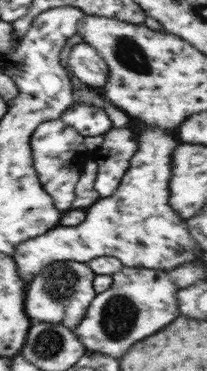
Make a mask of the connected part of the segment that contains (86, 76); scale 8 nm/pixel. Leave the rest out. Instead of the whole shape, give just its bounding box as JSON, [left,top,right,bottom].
[67,42,108,87]

